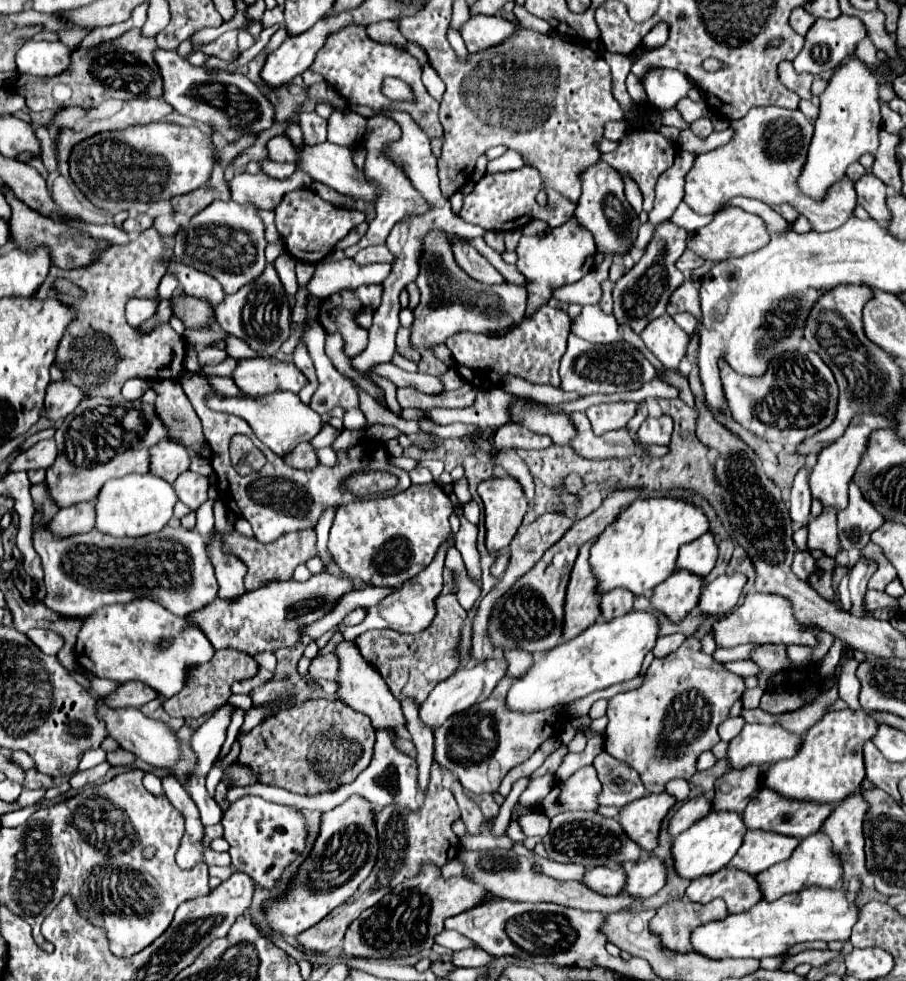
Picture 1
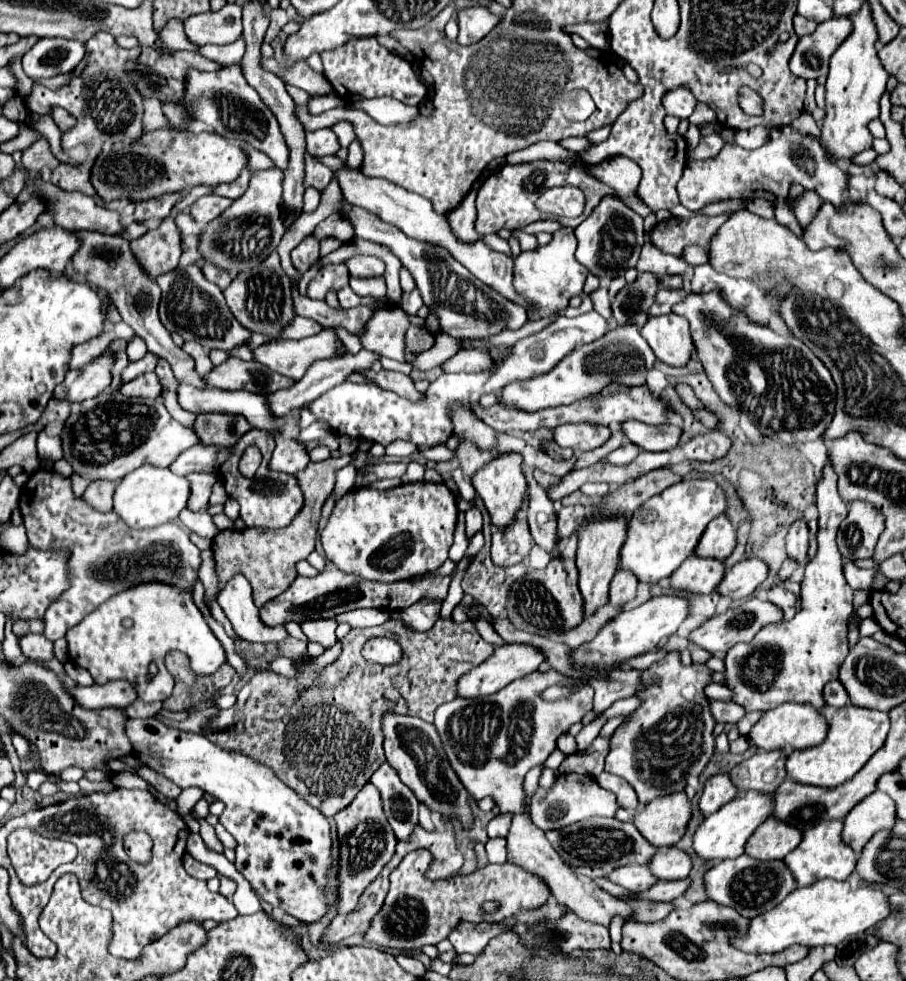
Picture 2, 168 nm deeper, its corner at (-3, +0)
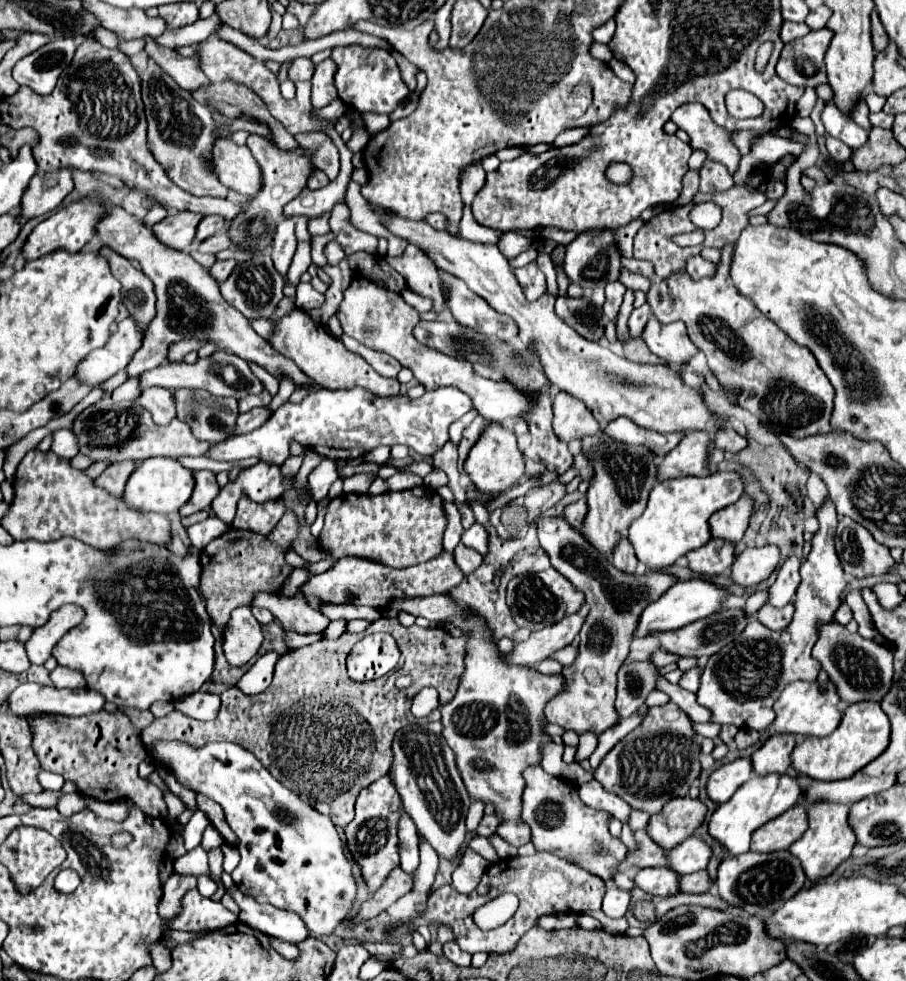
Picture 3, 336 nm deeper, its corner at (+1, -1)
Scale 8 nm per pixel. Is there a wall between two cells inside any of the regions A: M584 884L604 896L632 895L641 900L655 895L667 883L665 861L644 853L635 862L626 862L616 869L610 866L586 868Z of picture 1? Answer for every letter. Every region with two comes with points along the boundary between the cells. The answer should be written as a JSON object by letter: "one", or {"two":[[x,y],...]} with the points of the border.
{"A":{"two":[[622,865],[626,877],[622,893]]}}

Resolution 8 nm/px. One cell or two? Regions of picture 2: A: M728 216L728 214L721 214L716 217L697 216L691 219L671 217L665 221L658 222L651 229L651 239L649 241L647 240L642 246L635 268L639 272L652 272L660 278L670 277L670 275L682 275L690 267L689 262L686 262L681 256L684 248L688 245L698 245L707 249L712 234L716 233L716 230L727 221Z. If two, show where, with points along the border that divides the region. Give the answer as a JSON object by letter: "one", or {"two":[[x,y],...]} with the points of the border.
{"A":{"two":[[649,241],[666,253],[680,256]]}}

